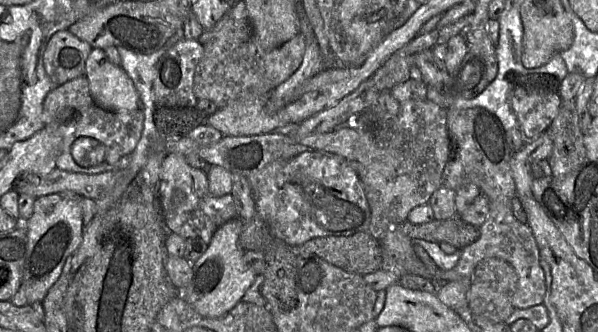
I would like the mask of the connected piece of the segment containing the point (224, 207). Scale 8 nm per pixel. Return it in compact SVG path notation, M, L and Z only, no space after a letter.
M179 153L167 154L162 162L157 198L168 232L184 238L199 237L207 244L222 224L238 217L231 192L220 197L213 196L208 189L206 172L189 166L185 155Z

